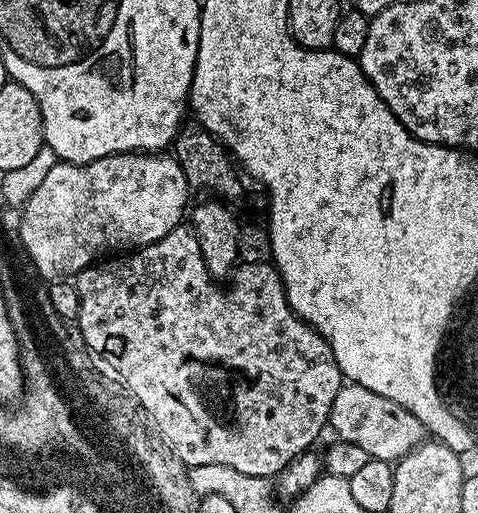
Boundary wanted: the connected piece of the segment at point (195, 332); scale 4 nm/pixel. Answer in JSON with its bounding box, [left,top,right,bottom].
[74,223,345,479]

